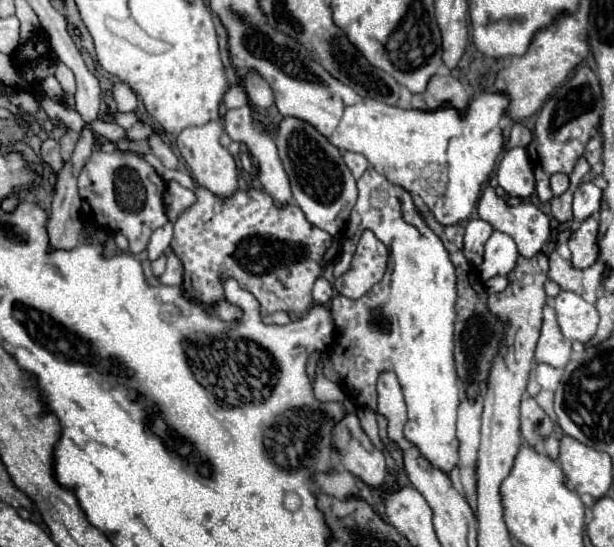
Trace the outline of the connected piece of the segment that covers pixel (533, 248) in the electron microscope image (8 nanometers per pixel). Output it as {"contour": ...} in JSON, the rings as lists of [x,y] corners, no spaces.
{"contour":[[[490,185],[484,187],[484,193],[482,193],[480,201],[478,201],[478,215],[486,223],[490,223],[496,231],[502,231],[502,233],[510,235],[516,241],[518,251],[520,251],[522,257],[534,257],[548,243],[548,237],[550,237],[550,219],[538,207],[534,207],[532,203],[526,203],[526,201],[520,203],[520,205],[516,205],[516,207],[510,207],[502,197],[496,195],[496,191]]]}

